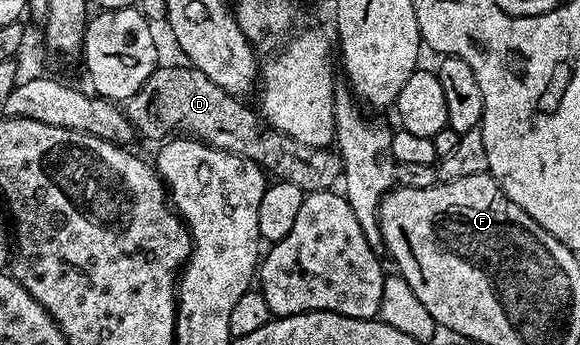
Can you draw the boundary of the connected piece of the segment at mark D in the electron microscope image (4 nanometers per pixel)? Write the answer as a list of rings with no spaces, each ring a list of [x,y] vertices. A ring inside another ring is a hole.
[[[187,64],[158,65],[136,94],[124,103],[127,120],[140,137],[162,141],[174,127],[196,140],[252,160],[274,179],[292,182],[305,194],[330,191],[342,177],[343,160],[329,148],[298,144],[292,136],[268,126],[240,97],[229,95],[212,79]]]

